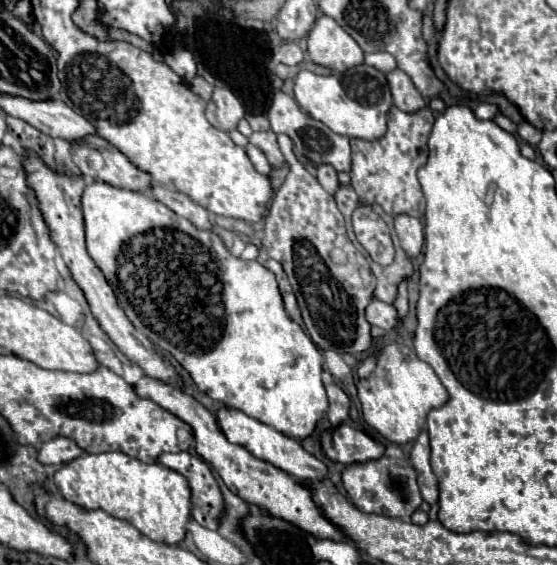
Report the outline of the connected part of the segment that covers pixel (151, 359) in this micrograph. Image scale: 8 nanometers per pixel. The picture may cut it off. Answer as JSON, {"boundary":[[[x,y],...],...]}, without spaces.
{"boundary":[[[29,154],[25,158],[25,172],[27,172],[27,182],[35,190],[39,198],[39,208],[43,212],[43,218],[47,226],[51,228],[51,238],[57,244],[65,266],[69,268],[73,280],[81,286],[81,290],[87,296],[87,302],[91,306],[93,316],[99,320],[101,328],[107,332],[107,336],[115,342],[115,346],[135,364],[143,368],[143,372],[151,378],[159,378],[163,382],[177,380],[177,374],[171,364],[163,362],[163,356],[155,350],[155,346],[147,340],[145,334],[137,334],[125,312],[117,306],[117,298],[111,290],[111,286],[105,282],[101,270],[95,266],[95,262],[89,258],[87,248],[85,248],[85,230],[83,230],[83,214],[81,214],[81,190],[85,188],[85,182],[79,176],[61,176],[59,172],[53,172],[43,164],[41,158],[35,154]]]}

